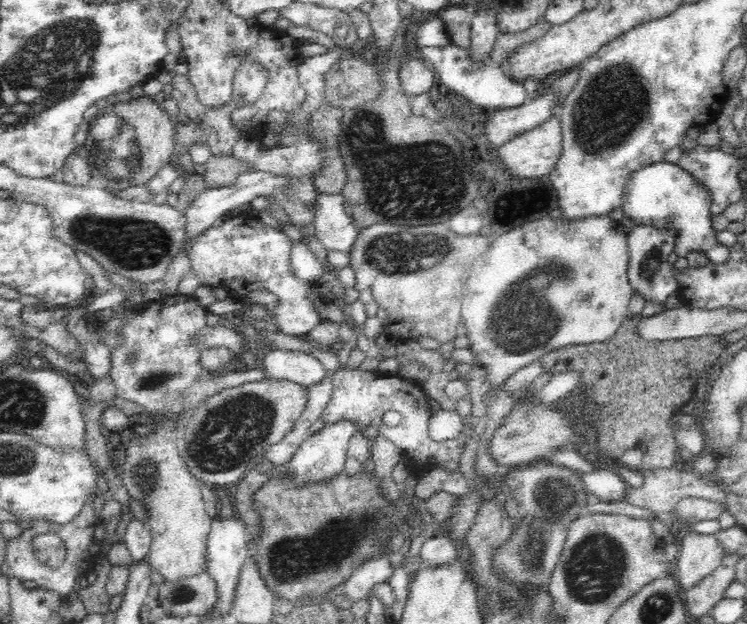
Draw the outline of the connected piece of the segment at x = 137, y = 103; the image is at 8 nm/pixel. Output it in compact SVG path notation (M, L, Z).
M144 94L136 99L116 104L99 105L97 116L89 123L87 139L81 149L72 151L63 162L63 181L74 186L86 186L94 177L102 182L106 189L123 189L129 185L142 185L148 182L163 166L169 164L173 154L175 125L170 115L152 99Z

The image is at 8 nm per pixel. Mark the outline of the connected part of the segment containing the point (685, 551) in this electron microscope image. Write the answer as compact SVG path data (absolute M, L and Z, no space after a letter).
M685 533L681 552L674 562L675 572L671 575L678 581L678 586L687 591L714 572L728 553L713 534Z

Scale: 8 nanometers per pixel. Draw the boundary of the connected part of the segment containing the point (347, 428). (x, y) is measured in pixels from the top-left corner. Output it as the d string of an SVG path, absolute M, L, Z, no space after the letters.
M350 421L326 424L322 430L312 434L298 446L298 450L295 450L294 456L288 460L288 464L284 464L286 465L284 472L290 472L294 476L294 480L302 485L332 478L343 471L348 444L352 436L359 431L364 432L365 430Z

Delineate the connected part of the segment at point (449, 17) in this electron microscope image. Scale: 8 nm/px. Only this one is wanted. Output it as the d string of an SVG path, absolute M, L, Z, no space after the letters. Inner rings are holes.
M449 4L440 11L451 42L463 49L470 48L471 19L462 4Z

